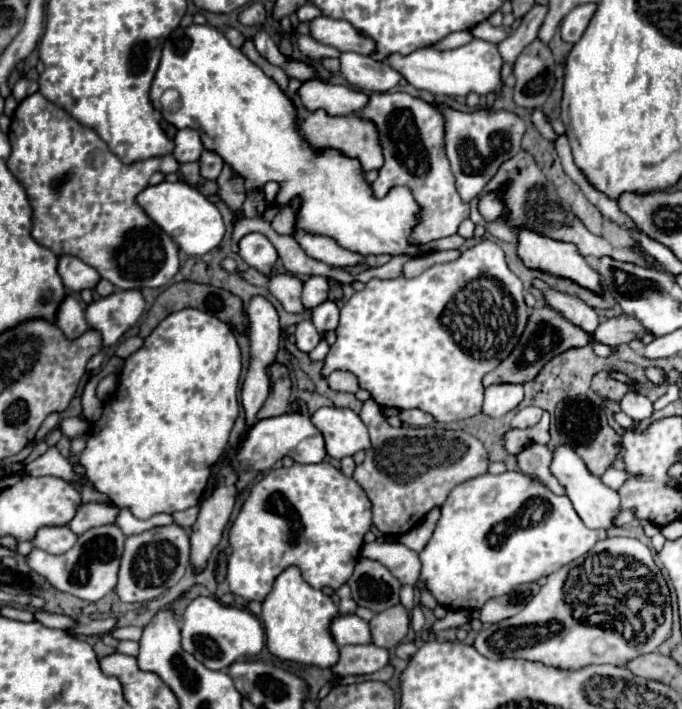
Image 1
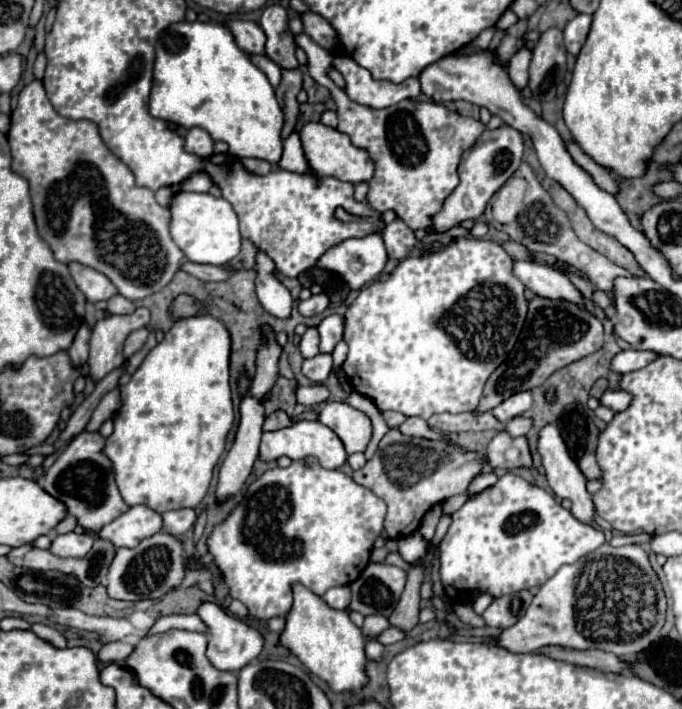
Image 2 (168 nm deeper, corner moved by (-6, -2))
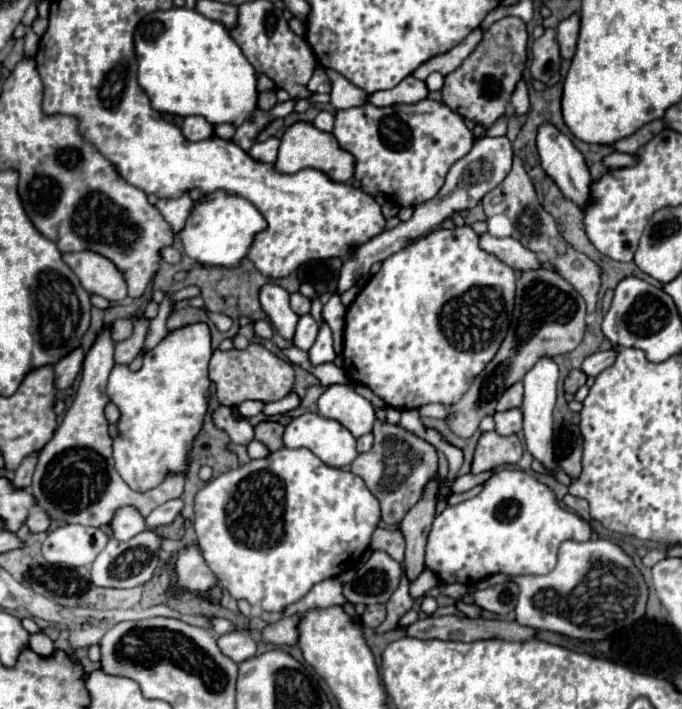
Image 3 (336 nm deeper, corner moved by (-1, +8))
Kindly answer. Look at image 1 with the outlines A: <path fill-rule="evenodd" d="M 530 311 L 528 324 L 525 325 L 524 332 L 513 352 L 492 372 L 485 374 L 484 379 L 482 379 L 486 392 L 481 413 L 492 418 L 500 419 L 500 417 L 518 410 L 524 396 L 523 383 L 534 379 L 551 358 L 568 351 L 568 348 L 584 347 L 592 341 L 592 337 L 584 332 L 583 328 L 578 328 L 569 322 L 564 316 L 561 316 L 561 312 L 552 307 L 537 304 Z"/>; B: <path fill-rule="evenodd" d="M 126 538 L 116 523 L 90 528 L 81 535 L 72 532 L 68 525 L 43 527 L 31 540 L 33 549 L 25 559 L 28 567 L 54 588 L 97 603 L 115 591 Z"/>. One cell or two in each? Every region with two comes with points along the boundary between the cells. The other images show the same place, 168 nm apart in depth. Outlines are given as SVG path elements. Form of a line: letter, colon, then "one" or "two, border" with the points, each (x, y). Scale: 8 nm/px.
A: two, border (522, 385), (520, 383), (500, 382), (492, 383), (486, 387)
B: two, border (78, 535), (73, 544), (62, 553), (50, 553), (39, 547), (33, 547)

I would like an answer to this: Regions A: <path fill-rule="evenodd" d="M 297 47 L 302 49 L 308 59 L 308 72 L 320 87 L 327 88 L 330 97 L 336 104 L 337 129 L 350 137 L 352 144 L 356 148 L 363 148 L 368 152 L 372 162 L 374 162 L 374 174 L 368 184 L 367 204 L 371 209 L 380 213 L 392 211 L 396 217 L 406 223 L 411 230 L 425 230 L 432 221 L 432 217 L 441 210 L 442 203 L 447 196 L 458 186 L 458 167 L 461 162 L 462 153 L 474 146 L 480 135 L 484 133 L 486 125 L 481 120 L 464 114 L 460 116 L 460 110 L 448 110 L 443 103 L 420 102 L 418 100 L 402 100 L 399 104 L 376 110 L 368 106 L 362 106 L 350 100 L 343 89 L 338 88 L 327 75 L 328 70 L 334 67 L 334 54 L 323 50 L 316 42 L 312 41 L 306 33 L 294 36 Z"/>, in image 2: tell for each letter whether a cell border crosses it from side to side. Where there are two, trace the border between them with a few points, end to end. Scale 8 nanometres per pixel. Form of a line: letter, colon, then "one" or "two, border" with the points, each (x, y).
A: one

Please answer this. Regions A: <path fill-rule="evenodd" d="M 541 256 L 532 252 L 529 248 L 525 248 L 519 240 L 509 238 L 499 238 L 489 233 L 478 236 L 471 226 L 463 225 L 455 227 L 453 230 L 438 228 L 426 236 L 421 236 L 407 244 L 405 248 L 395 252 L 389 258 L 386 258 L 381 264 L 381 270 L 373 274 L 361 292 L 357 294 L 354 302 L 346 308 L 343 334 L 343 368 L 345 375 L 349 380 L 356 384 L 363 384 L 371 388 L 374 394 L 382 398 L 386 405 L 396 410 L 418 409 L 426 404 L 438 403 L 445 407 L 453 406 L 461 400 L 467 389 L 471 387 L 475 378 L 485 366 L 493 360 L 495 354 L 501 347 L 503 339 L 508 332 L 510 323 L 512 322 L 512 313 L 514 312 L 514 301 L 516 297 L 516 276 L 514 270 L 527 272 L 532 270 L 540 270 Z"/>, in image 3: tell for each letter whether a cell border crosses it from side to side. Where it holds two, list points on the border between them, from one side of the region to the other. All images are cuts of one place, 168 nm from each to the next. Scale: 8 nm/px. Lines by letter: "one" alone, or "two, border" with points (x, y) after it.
A: two, border (480, 236), (479, 245), (483, 249), (489, 251), (514, 269)

